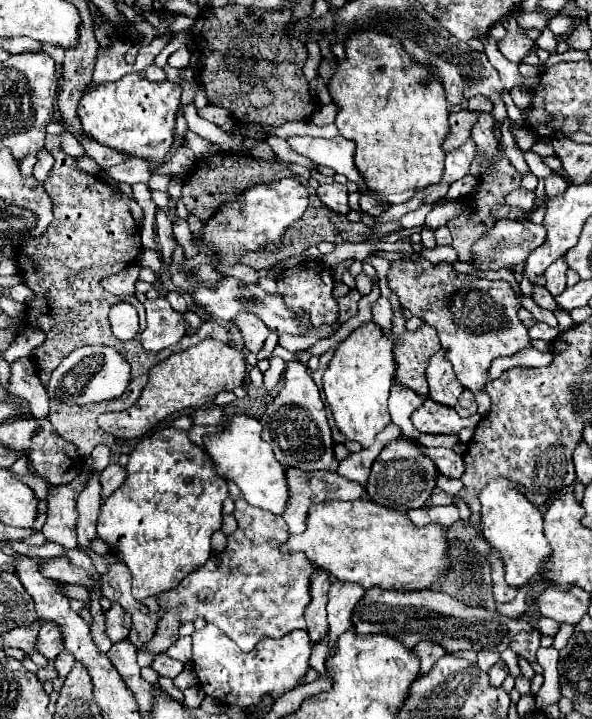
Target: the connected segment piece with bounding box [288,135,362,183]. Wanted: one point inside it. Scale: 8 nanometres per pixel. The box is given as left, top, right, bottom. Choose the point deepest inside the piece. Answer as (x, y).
(338, 153)

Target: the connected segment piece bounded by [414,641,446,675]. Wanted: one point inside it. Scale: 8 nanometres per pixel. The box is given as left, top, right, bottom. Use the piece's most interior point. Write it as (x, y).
(429, 652)

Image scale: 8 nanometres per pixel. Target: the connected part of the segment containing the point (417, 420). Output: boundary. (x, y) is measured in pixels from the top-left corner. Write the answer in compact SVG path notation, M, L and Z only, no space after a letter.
M426 399L414 413L412 423L420 433L446 433L456 435L460 429L470 427L474 429L482 417L476 413L472 417L462 419L454 407L444 407L442 403L436 403L432 399Z

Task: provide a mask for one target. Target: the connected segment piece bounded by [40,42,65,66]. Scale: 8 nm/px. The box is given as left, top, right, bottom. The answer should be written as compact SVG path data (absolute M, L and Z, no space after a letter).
M40 42L43 51L47 52L54 60L57 66L63 63L65 50L61 47L51 45L49 43Z

